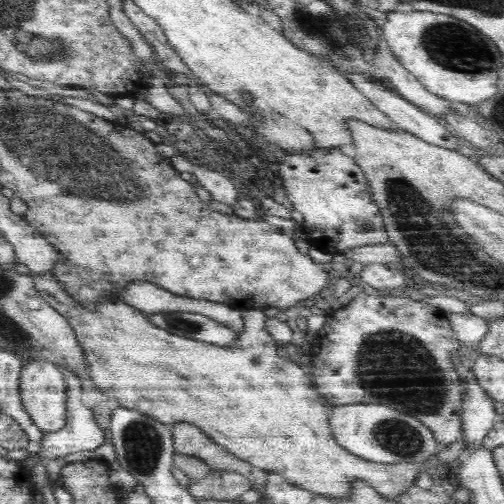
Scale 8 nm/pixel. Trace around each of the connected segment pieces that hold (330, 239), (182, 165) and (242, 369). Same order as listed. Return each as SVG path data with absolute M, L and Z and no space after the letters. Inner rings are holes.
M332 149L327 154L288 154L282 158L279 179L294 210L304 217L301 226L309 246L334 255L368 243L388 244L380 211L372 200L363 170L352 157ZM360 222L365 222L367 227L361 229Z
M177 154L170 157L172 167L176 171L194 174L201 186L211 194L216 202L222 202L222 204L228 204L231 207L236 204L239 194L227 173L204 166L194 166L188 160L180 160L180 158L182 156Z
M18 262L14 268L16 272L32 277L42 298L72 327L79 346L84 350L91 382L94 382L101 399L116 400L121 407L151 416L162 424L173 426L176 422L188 422L198 425L212 440L238 458L328 498L345 498L354 479L364 480L384 498L401 498L404 491L415 486L418 476L425 470L424 463L389 465L364 460L340 446L329 425L330 408L324 404L324 398L318 396L310 374L304 372L298 360L282 360L278 356L275 341L267 332L264 323L267 317L262 309L252 310L248 336L242 336L242 344L238 342L238 346L234 343L232 347L222 347L162 330L154 326L145 313L124 301L108 302L104 298L88 308L74 295L68 294L50 270L31 274L27 266Z

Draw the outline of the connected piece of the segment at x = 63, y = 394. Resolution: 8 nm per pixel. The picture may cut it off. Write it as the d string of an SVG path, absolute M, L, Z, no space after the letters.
M30 362L23 366L19 385L21 402L34 424L48 433L62 430L66 423L68 399L64 370L50 362Z

